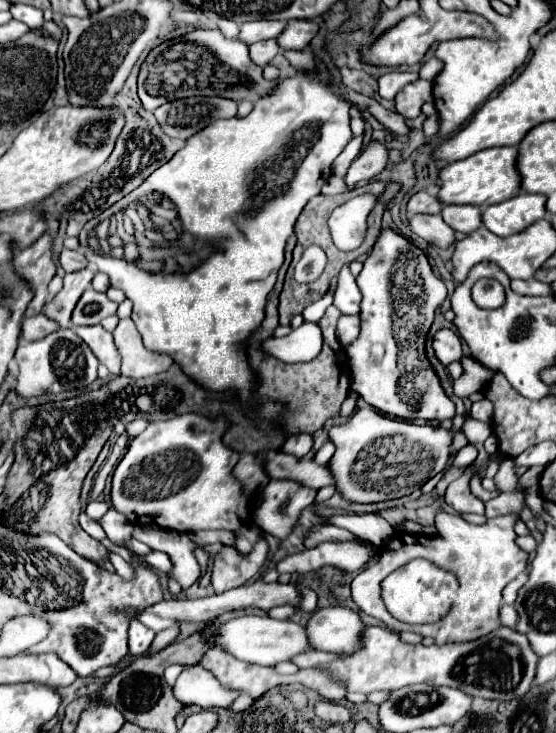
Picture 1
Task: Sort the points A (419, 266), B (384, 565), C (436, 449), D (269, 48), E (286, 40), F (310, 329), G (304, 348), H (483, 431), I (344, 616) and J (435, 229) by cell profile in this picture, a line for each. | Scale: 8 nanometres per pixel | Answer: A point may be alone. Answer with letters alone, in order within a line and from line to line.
A
B
C
D
E
F G
H
I
J

